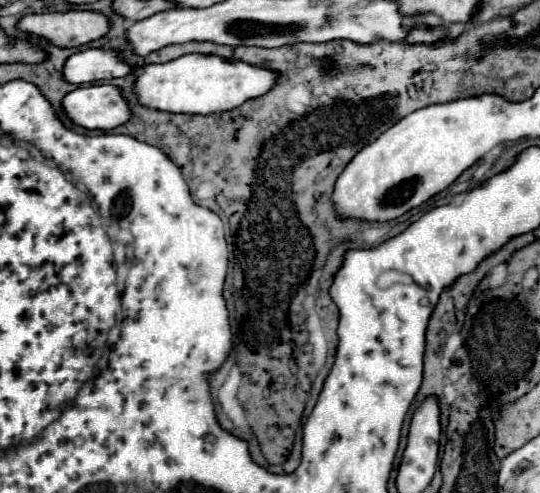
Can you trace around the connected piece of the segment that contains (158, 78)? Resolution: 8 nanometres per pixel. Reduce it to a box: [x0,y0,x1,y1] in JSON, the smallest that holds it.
[132,55,280,115]

